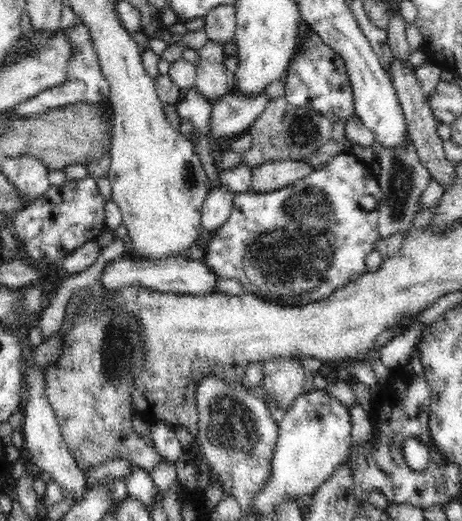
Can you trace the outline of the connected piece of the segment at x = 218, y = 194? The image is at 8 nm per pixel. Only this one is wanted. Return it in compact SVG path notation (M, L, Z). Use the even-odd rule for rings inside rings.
M220 181L217 186L210 187L207 191L201 213L202 230L206 234L211 234L215 229L219 229L223 222L229 219L234 195L235 193L223 187Z

